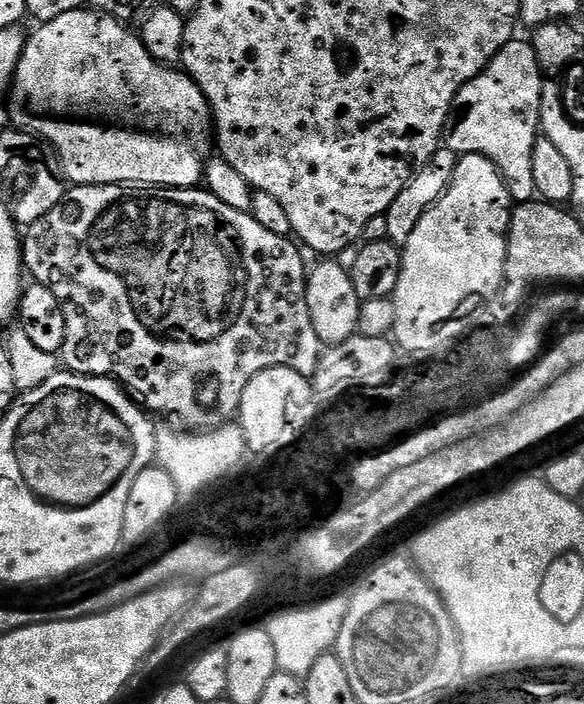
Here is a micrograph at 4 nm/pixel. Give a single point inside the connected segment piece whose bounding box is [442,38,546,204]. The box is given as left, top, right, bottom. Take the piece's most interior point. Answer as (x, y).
(497, 114)

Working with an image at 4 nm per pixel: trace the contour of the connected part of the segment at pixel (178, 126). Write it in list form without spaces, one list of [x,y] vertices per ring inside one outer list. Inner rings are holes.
[[[87,7],[75,8],[66,14],[58,14],[58,18],[43,21],[43,23],[41,23],[37,28],[40,29],[38,29],[36,33],[31,33],[31,35],[28,36],[26,46],[22,50],[22,58],[16,67],[16,76],[12,80],[12,87],[10,89],[10,101],[12,100],[12,105],[8,108],[9,114],[12,115],[11,127],[22,132],[30,132],[33,136],[39,136],[40,139],[51,144],[52,149],[56,151],[56,155],[60,157],[60,168],[63,170],[65,181],[67,181],[69,185],[118,184],[121,186],[147,186],[149,189],[155,190],[158,188],[195,188],[201,183],[201,181],[203,181],[204,170],[210,159],[210,153],[208,153],[208,151],[210,151],[211,148],[213,151],[214,148],[214,121],[212,118],[212,110],[208,106],[208,100],[204,97],[202,90],[195,82],[192,81],[192,77],[189,76],[187,72],[176,66],[165,66],[158,63],[158,61],[148,53],[146,46],[140,40],[139,35],[137,35],[133,29],[132,32],[128,29],[131,27],[129,27],[127,23],[118,21],[113,18],[113,16],[107,16],[105,12],[89,10]]]

